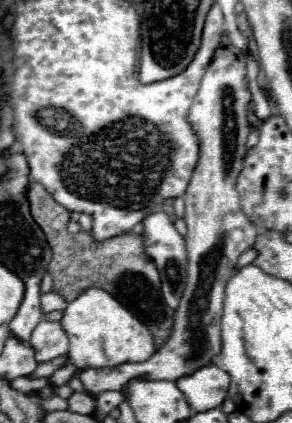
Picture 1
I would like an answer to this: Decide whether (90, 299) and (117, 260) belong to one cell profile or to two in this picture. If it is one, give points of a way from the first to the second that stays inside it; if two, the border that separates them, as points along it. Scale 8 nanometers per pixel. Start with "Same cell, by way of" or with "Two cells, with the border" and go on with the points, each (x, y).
Two cells, with the border (68, 303), (76, 300), (76, 297), (79, 297), (89, 288), (102, 288), (142, 321)

